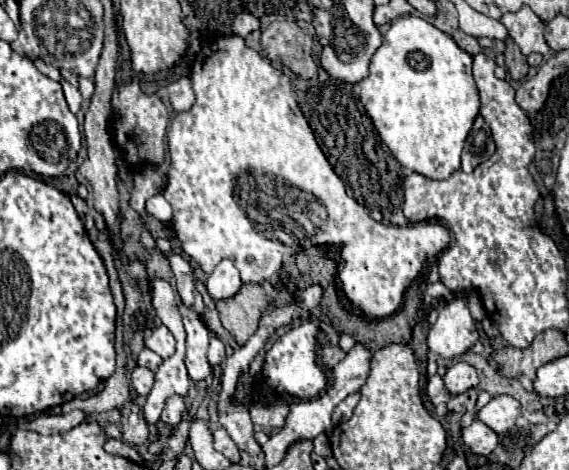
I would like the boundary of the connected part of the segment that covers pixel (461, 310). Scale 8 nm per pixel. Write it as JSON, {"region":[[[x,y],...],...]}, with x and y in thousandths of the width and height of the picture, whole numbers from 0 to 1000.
{"region":[[[801,634],[794,647],[784,647],[770,664],[770,681],[756,694],[752,740],[770,757],[791,766],[815,753],[840,728],[840,706],[833,677],[826,672],[822,647],[812,634]]]}

